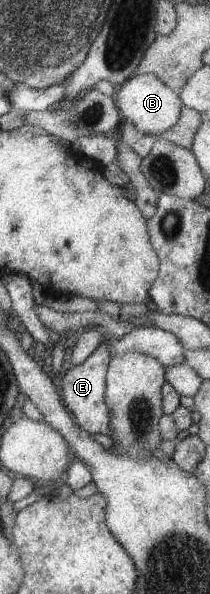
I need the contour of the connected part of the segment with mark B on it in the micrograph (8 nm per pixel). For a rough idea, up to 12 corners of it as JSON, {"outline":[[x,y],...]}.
{"outline":[[154,74],[130,75],[113,95],[119,116],[156,136],[182,107]]}

